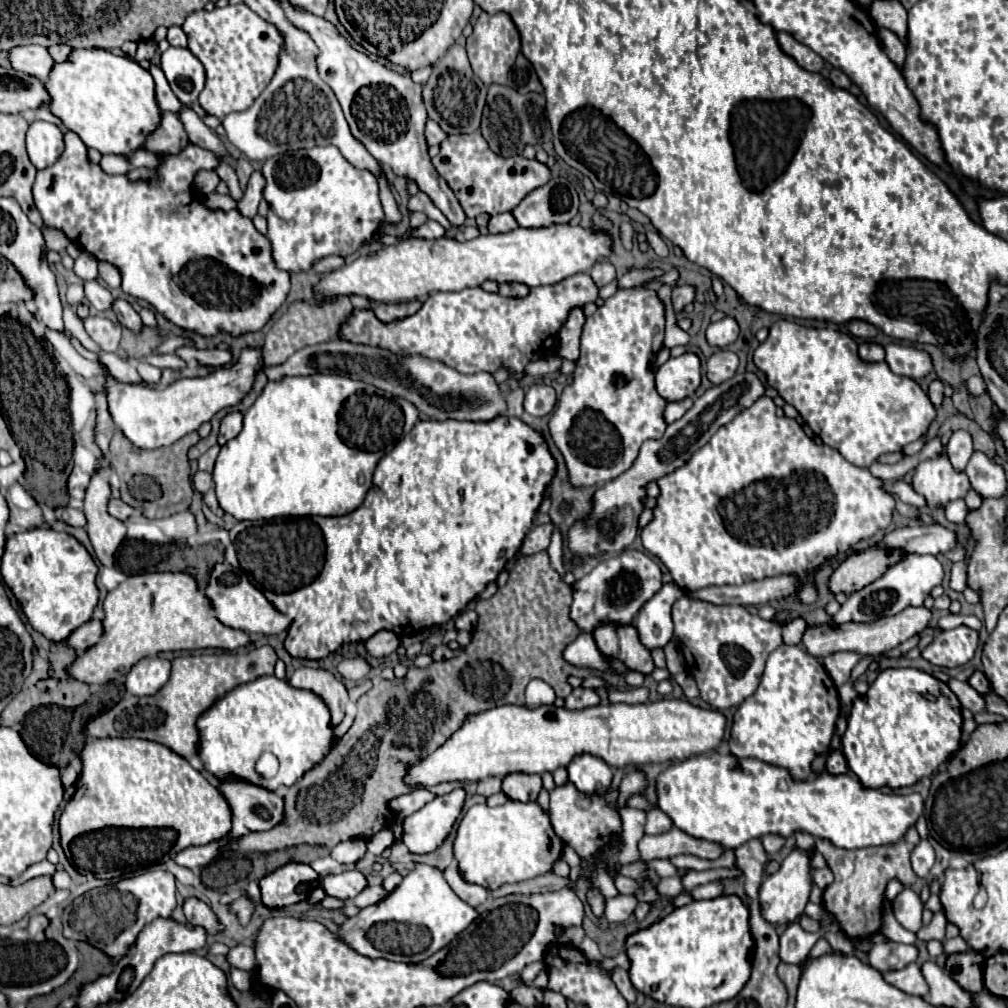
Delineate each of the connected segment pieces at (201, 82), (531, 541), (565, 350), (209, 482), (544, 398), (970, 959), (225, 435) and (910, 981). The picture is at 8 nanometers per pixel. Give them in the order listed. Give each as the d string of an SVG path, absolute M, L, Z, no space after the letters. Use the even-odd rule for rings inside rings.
M171 46L161 56L161 70L181 102L197 102L205 86L205 70L191 50Z
M551 522L533 526L529 530L529 534L525 536L523 546L519 548L517 556L519 554L537 554L537 552L541 552L541 550L545 550L549 546L549 540L551 540Z
M573 308L567 322L563 324L559 332L559 354L567 360L577 360L579 358L579 340L581 340L581 330L585 324L585 314L581 308Z
M197 472L195 476L193 476L193 486L199 490L199 492L207 492L207 490L211 490L215 484L213 484L213 474L211 472Z
M535 384L525 394L525 412L531 416L547 416L553 412L557 402L555 390L545 384Z
M969 952L969 954L949 954L947 958L947 972L949 976L967 992L979 994L983 990L983 964L985 956L981 952Z
M229 412L223 422L221 422L221 430L219 430L219 446L225 446L231 438L235 438L243 428L243 414L241 412Z
M909 964L905 966L903 970L893 970L893 972L885 972L883 978L893 984L895 988L907 992L907 994L913 994L913 996L927 996L929 994L929 986L927 982L923 980L923 974L921 974L921 968L917 964Z

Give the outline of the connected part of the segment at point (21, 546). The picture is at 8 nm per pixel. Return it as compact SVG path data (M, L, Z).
M37 528L13 534L5 544L1 574L31 626L51 642L65 642L71 630L91 618L99 602L99 588L95 586L97 564L87 548L67 532Z

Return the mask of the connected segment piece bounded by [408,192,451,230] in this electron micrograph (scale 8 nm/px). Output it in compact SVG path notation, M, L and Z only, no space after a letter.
M419 192L417 196L413 196L410 198L408 202L408 209L410 212L423 212L423 214L427 214L427 218L431 218L431 220L435 220L435 222L439 222L445 230L449 230L451 228L451 224L447 222L447 218L435 208L435 204L429 200L429 196L427 194L423 194L423 192Z

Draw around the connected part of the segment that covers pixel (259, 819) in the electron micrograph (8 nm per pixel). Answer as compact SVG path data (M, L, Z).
M225 778L219 782L223 794L233 810L233 818L247 830L269 830L283 818L283 800L257 784L243 782L241 778Z

